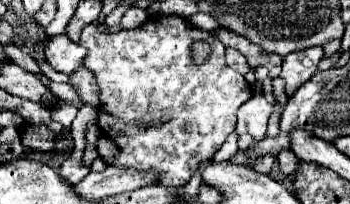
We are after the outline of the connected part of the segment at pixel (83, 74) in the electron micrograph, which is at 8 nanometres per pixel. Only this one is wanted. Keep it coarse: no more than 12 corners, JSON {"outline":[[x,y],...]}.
{"outline":[[80,67],[70,75],[82,103],[98,107],[98,87],[92,71]]}

